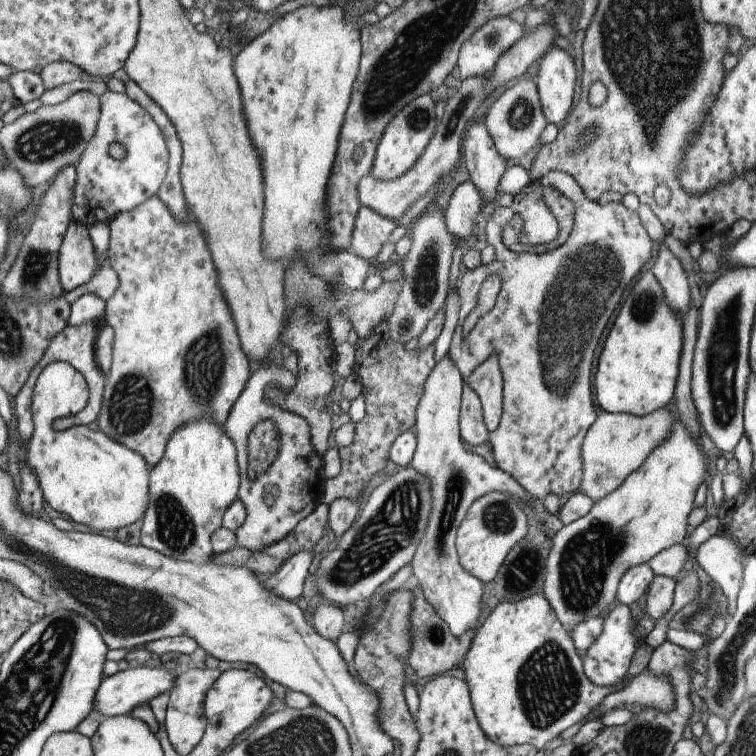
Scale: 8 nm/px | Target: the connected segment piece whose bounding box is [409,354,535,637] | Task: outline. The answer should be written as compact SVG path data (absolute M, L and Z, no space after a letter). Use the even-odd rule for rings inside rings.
M448 354L433 365L426 376L416 406L416 447L409 461L409 466L428 480L431 492L429 518L409 562L412 568L411 582L418 585L425 600L456 637L467 629L475 632L483 618L480 604L483 583L461 568L454 549L454 538L460 520L465 516L469 505L489 491L507 493L517 501L535 499L512 476L463 448L458 429L459 399L463 385L463 378Z

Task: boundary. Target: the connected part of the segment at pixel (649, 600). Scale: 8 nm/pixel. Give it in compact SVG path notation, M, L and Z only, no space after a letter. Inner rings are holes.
M654 575L645 596L645 616L657 620L669 610L675 583L676 581L671 577Z

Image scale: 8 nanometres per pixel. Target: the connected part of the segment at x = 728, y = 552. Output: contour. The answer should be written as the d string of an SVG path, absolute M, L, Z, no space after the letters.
M711 535L704 542L702 542L695 551L694 558L701 570L711 578L711 582L722 590L726 598L727 616L735 611L736 594L742 579L744 560L735 555L738 546L736 542L731 542L731 537L721 537L718 535Z

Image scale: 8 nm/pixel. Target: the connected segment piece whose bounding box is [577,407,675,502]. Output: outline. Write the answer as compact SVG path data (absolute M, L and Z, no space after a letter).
M666 407L641 416L601 412L589 425L580 446L582 477L577 491L586 494L595 502L615 490L630 472L643 464L657 445L665 442L671 434L674 420L674 414Z

